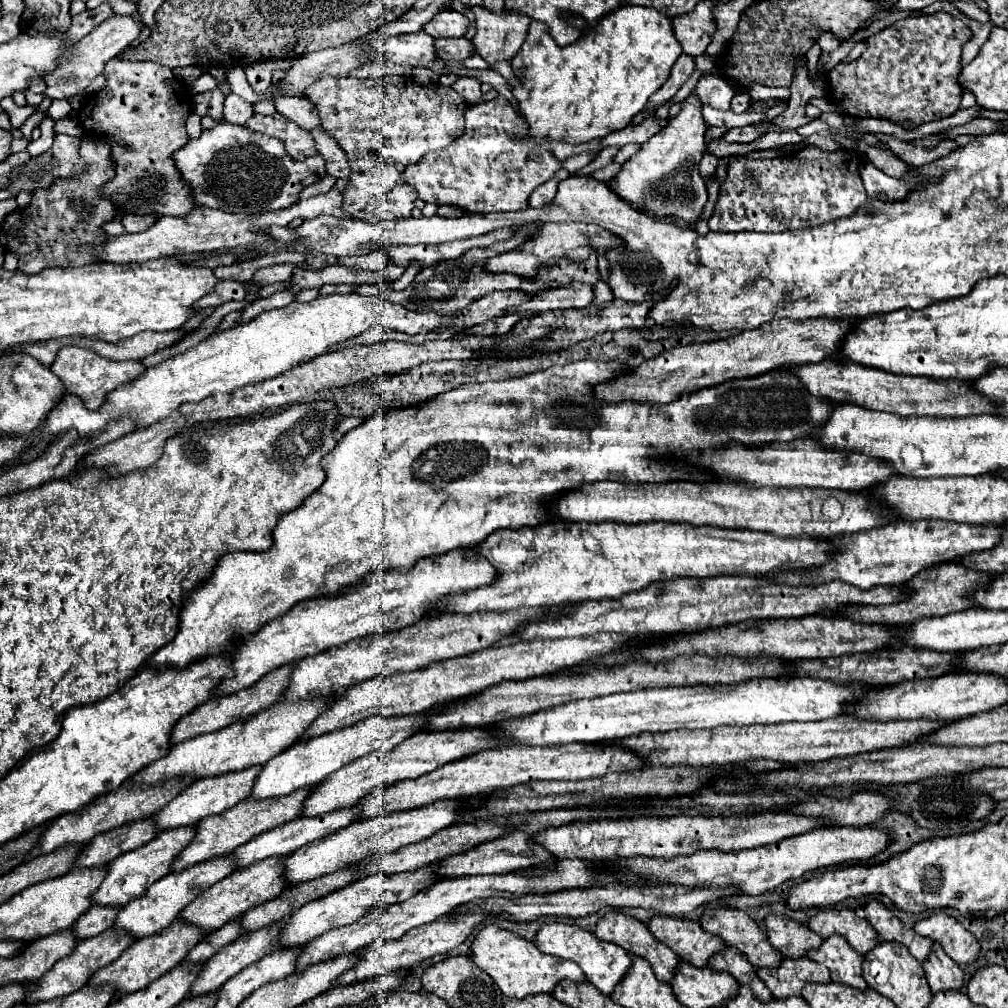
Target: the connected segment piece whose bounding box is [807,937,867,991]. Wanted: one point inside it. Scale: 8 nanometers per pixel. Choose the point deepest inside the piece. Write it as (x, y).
(845, 965)

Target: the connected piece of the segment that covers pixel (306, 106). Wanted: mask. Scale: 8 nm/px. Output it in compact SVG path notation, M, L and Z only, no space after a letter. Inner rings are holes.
M291 96L291 98L277 98L275 108L283 117L297 123L305 131L313 131L321 125L317 109L311 105L306 97Z

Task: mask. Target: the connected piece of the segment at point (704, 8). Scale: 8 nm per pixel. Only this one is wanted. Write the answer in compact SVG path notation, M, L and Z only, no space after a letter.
M699 1L699 5L687 17L673 17L673 33L681 43L683 53L691 57L699 57L705 53L711 37L715 33L715 19L711 9L721 1Z

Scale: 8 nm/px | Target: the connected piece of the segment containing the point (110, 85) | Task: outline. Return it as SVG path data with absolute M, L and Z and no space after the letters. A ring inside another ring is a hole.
M117 57L105 65L103 77L107 79L105 87L99 93L95 93L93 99L79 113L79 121L89 133L107 137L111 141L113 155L117 159L117 169L115 169L117 173L109 183L101 187L101 193L115 203L119 213L139 213L139 215L157 215L157 217L163 217L163 215L183 217L191 213L195 207L193 197L189 195L185 181L179 177L179 171L175 169L175 163L171 157L173 151L181 149L189 141L185 133L185 121L193 111L191 109L193 97L189 93L189 87L183 81L179 81L171 69L159 63L149 63L149 61L131 63ZM115 139L127 141L131 149L123 149L121 145L115 143Z

